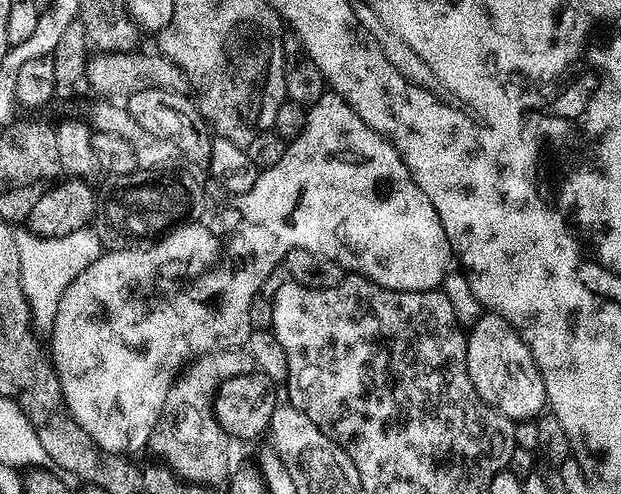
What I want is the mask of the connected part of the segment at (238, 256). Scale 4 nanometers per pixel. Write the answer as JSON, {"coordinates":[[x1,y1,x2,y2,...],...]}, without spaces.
{"coordinates":[[333,93,324,94,320,97,320,101,309,104,306,124,302,132,295,139,287,142,284,157,276,165,259,170,256,185,248,189,248,193,235,195,229,201,215,206,214,209,215,211,200,216,195,223,183,222,149,245,129,247,123,251,106,251,71,280,68,287,64,289,64,295,60,297,54,324,48,333,50,339,48,355,54,370,58,373,62,402,66,404,76,425,80,425,80,429,84,429,84,433,88,433,88,437,92,437,92,441,105,454,126,457,131,454,129,451,138,451,141,447,143,450,147,446,150,434,154,431,159,416,162,415,162,406,168,397,168,389,178,378,187,361,206,355,210,351,223,351,233,347,242,349,249,344,252,330,249,323,249,305,259,295,261,285,267,280,268,275,284,263,286,254,292,249,309,249,311,253,320,253,320,257,332,257,332,261,339,263,347,273,362,275,366,279,371,279,376,285,393,291,439,290,455,262,448,233,444,233,444,225,436,209,432,209,432,201,424,197,424,189,416,185,400,153,384,135,372,130,344,100]]}

